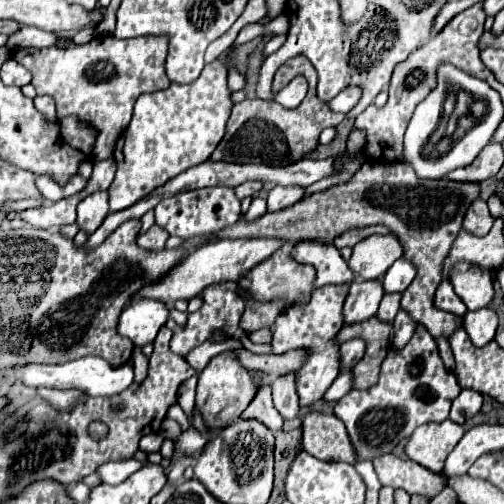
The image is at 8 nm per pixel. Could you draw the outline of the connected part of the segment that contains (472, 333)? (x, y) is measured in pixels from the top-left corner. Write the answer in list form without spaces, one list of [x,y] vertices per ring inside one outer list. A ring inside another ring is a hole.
[[[480,309],[476,313],[468,311],[464,317],[464,329],[476,347],[482,347],[484,343],[492,341],[496,327],[498,327],[498,317],[492,309]]]

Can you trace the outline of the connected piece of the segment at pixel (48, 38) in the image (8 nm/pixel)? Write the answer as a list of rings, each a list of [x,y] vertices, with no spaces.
[[[22,27],[18,29],[16,33],[8,35],[8,43],[6,47],[8,49],[18,49],[18,47],[50,47],[54,45],[58,39],[58,35],[54,33],[46,33],[46,31],[40,31],[36,27]]]

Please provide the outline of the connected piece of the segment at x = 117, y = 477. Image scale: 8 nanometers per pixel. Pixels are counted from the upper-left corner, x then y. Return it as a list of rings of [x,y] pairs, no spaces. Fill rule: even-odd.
[[[134,457],[130,459],[120,459],[120,461],[108,461],[104,465],[98,467],[96,475],[100,477],[102,483],[110,483],[116,485],[120,481],[124,481],[128,475],[132,475],[134,471],[139,470],[145,462],[136,461]]]

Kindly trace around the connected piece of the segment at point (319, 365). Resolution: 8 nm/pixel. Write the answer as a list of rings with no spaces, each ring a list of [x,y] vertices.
[[[326,285],[312,291],[312,299],[304,309],[290,307],[282,311],[274,323],[274,335],[272,335],[272,347],[274,353],[286,353],[290,349],[306,347],[310,349],[310,357],[306,365],[298,371],[298,397],[300,407],[312,407],[316,401],[324,397],[332,381],[338,377],[338,343],[334,343],[336,333],[342,329],[342,303],[348,295],[348,285]]]

